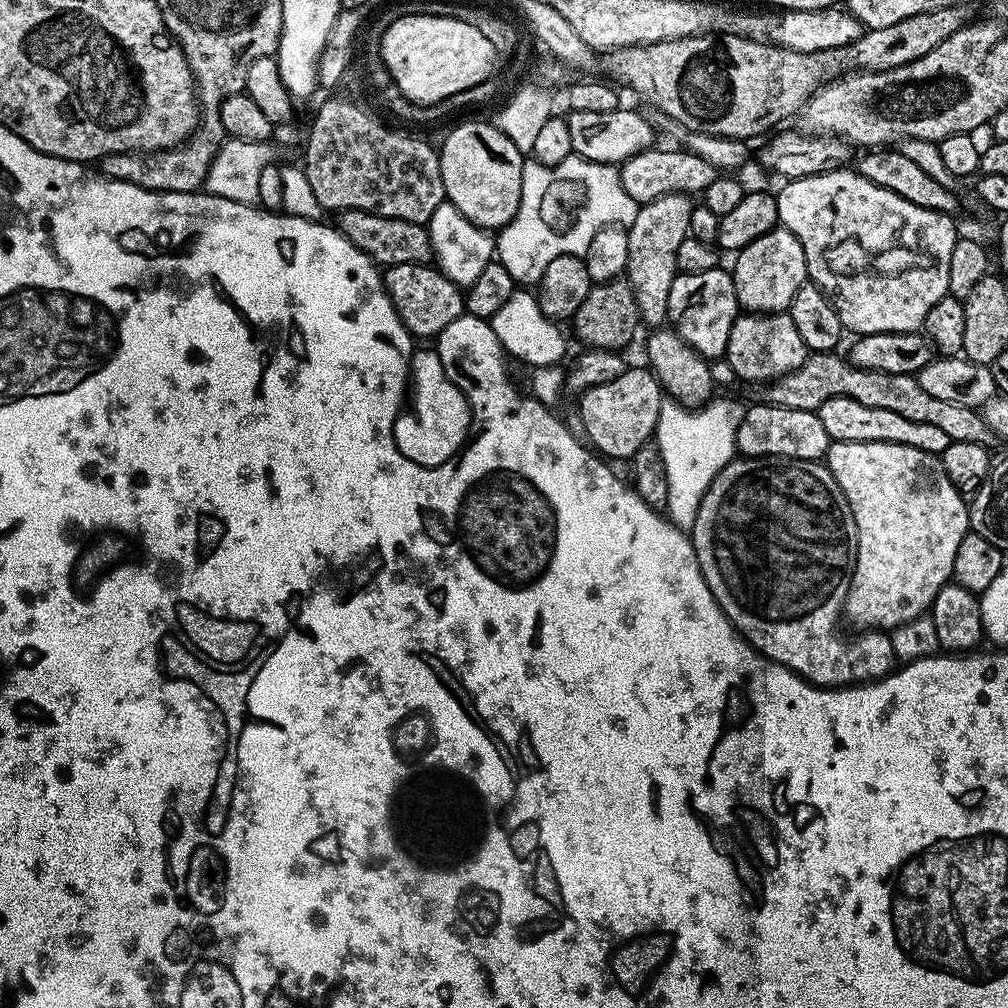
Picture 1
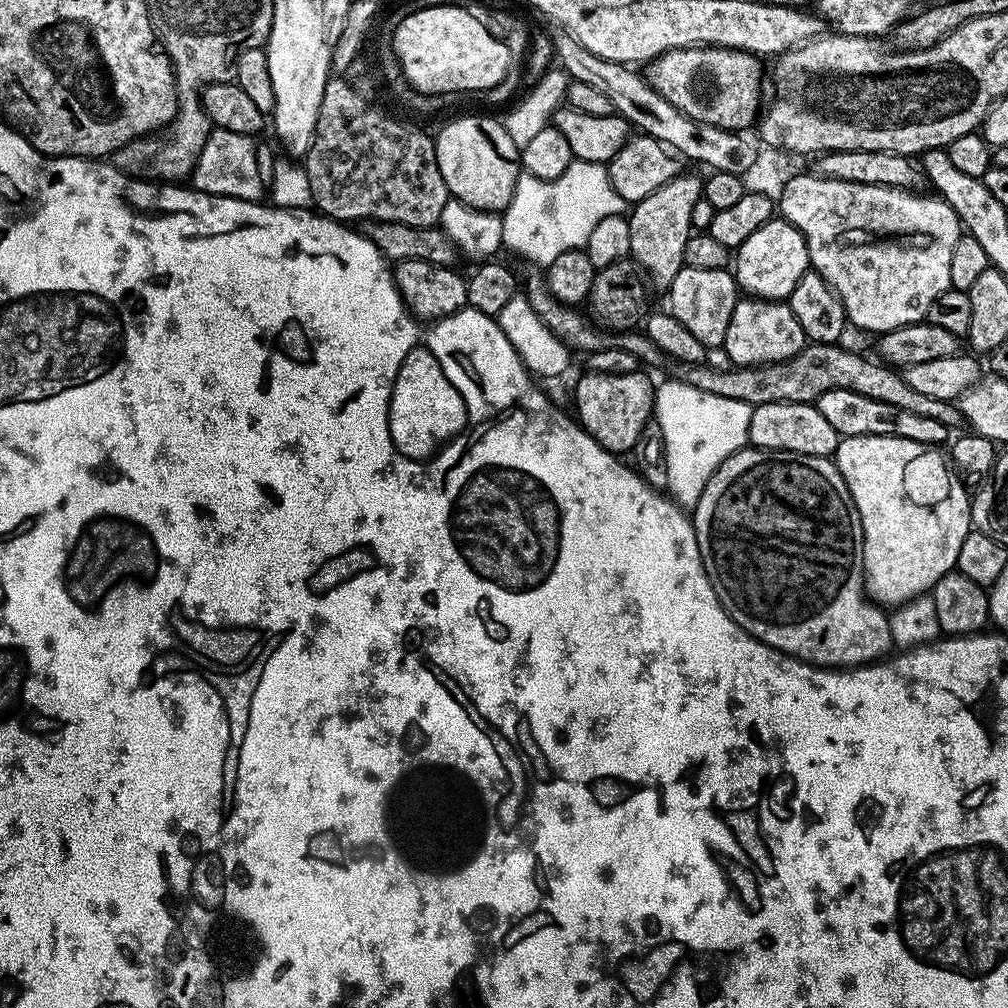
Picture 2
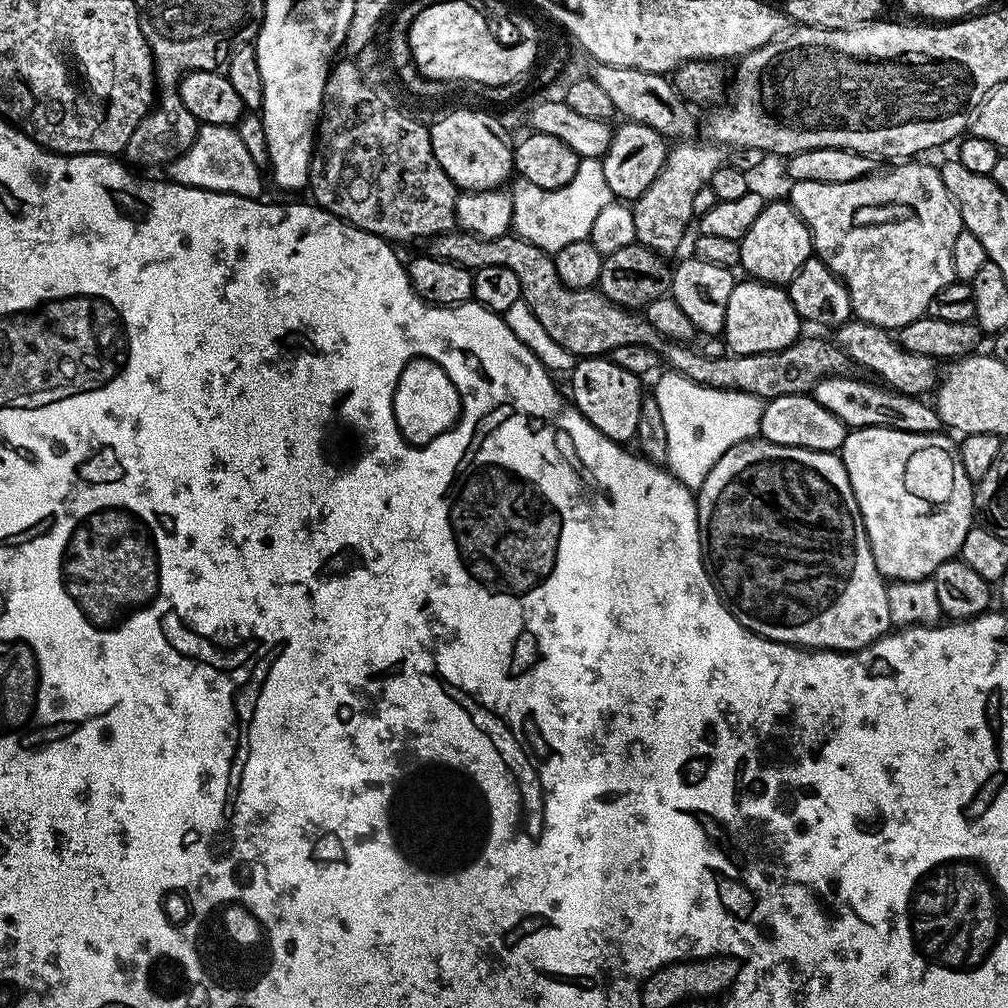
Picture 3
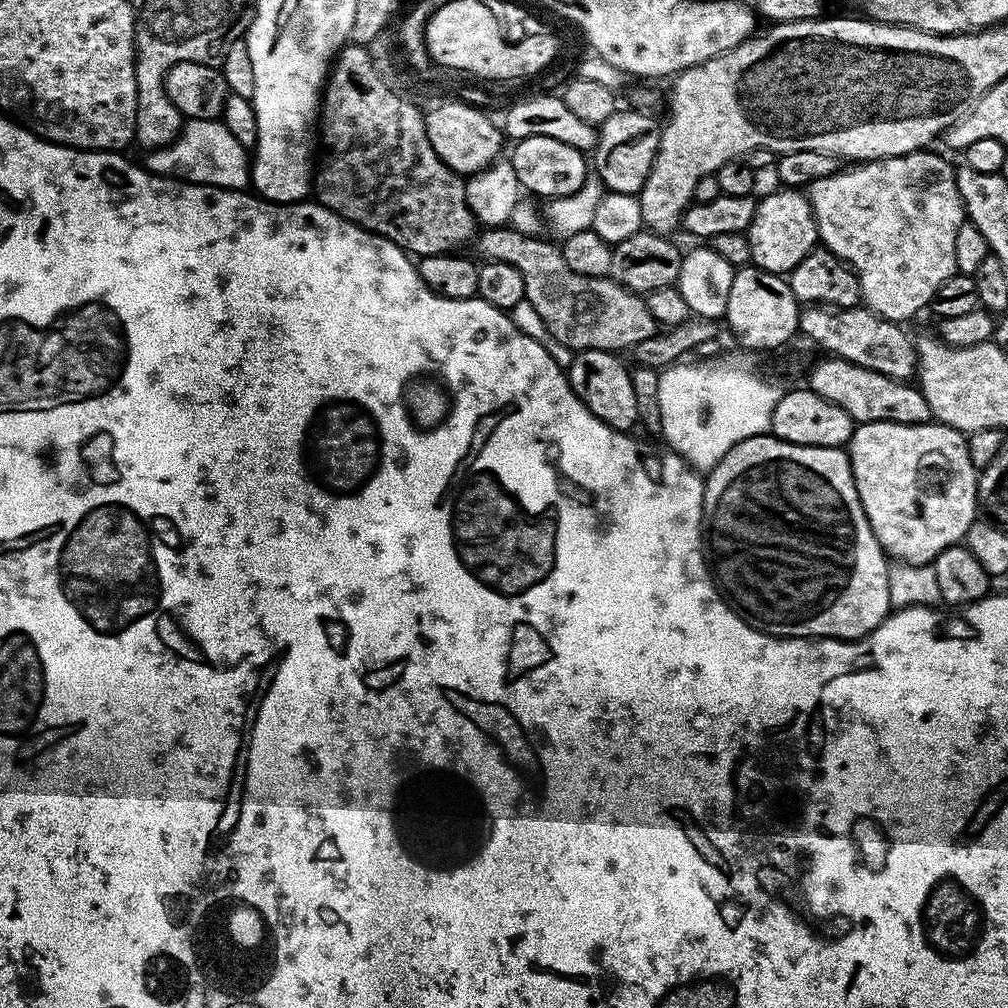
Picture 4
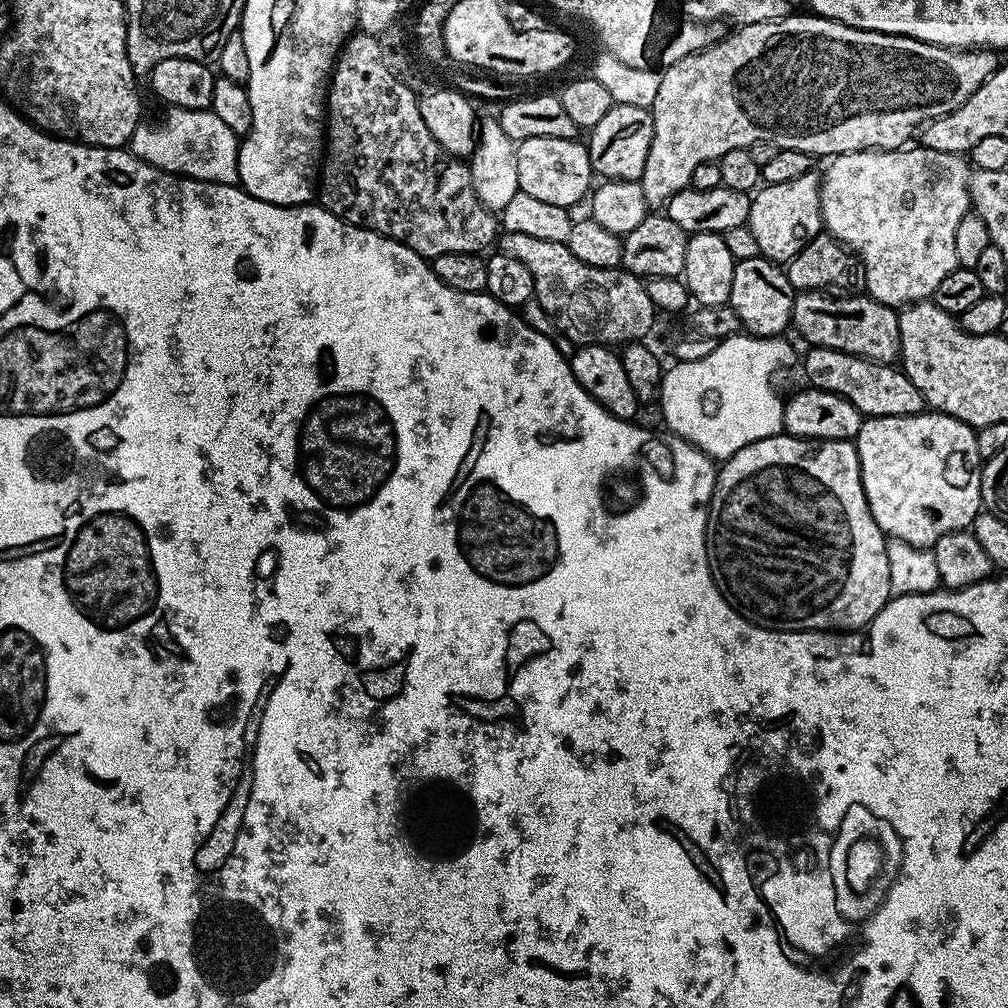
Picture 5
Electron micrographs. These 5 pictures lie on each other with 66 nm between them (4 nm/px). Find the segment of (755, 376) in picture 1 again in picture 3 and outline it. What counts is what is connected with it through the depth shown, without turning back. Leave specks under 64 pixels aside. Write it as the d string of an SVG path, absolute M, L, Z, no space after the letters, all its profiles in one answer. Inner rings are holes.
M751 278L737 279L730 290L730 302L726 302L726 322L722 339L727 351L734 356L742 354L766 354L786 350L802 335L802 321L794 302L790 302L787 287L767 284Z

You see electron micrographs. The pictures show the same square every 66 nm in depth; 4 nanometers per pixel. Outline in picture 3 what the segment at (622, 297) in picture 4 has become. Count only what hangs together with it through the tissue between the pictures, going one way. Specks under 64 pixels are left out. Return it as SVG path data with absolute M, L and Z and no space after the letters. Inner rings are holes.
M463 230L443 232L427 241L426 252L427 255L438 258L442 262L454 262L454 266L462 266L463 268L475 270L482 266L506 266L506 270L514 270L514 275L518 278L521 300L526 302L526 306L530 306L534 318L538 318L538 322L542 322L546 334L550 334L550 338L554 338L554 342L558 342L558 346L565 348L573 358L607 357L614 350L618 350L618 346L630 346L631 344L646 346L650 350L654 350L661 361L665 365L668 364L667 367L671 371L682 374L682 378L690 378L690 382L698 382L702 386L710 386L711 388L745 392L758 397L762 402L782 398L786 394L808 394L818 386L818 382L822 382L826 378L851 376L854 372L852 360L836 343L831 339L823 340L820 336L808 336L808 334L801 335L796 343L786 346L786 350L767 352L766 354L742 354L741 356L727 354L718 358L706 357L696 352L694 354L688 349L691 347L687 343L660 336L658 330L654 330L654 326L650 326L650 322L646 322L639 311L629 310L610 302L596 288L566 286L562 282L562 278L558 278L558 270L554 266L552 256L515 234L487 240L477 236L475 232Z

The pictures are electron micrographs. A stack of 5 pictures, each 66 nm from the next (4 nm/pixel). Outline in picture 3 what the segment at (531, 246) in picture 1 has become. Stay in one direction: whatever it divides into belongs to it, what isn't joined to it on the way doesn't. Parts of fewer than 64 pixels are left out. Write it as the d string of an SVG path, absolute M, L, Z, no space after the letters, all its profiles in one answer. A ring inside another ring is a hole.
M581 159L578 170L574 170L574 178L570 178L566 186L554 190L542 190L542 186L522 179L515 183L516 189L510 192L515 235L549 254L562 250L562 246L570 246L570 242L589 239L594 218L614 200L610 186L606 186L606 174L602 174L602 159Z

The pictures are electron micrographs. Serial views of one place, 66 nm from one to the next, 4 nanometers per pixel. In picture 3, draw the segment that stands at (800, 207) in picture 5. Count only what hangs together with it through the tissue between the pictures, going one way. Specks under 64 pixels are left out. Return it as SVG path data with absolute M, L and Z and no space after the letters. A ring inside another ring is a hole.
M773 199L765 203L762 214L758 214L754 226L744 235L740 242L740 268L751 279L761 280L767 284L786 286L798 274L802 262L813 255L812 235L806 222L797 214L791 203L783 199Z

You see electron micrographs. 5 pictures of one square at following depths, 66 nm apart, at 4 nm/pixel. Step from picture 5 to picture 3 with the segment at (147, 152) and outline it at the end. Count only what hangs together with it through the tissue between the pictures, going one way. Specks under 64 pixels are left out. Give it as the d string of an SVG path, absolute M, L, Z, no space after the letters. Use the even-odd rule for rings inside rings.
M200 124L192 145L166 168L167 179L173 184L253 198L259 197L260 191L264 188L260 172L262 172L261 165L256 164L254 158L250 158L250 150L246 150L239 131L232 126L213 124Z

